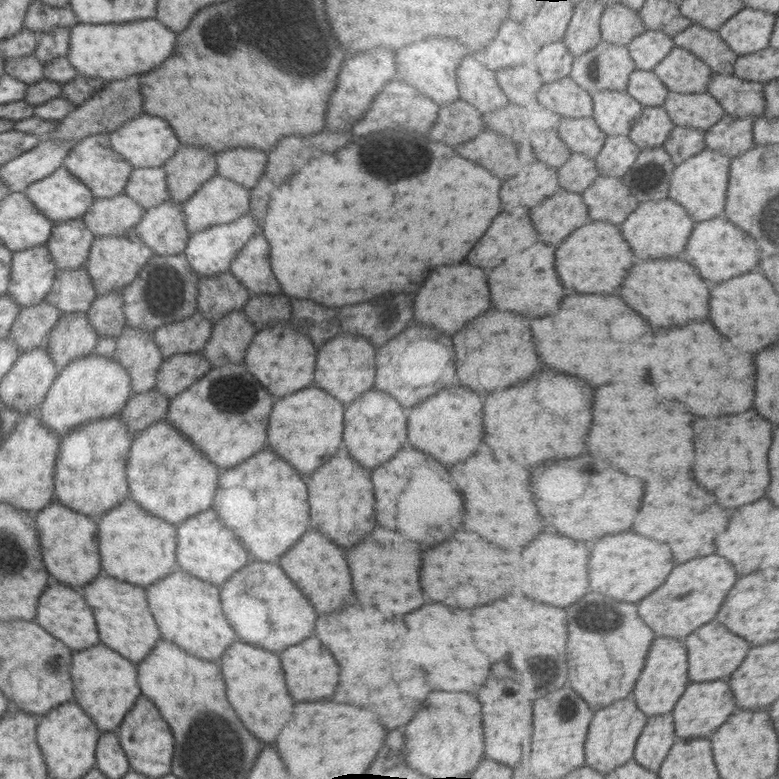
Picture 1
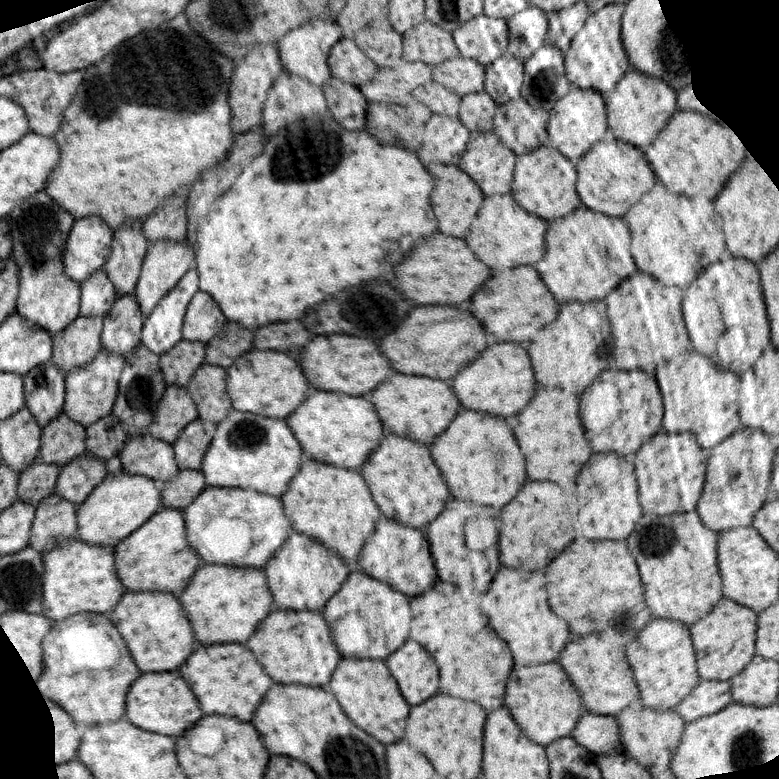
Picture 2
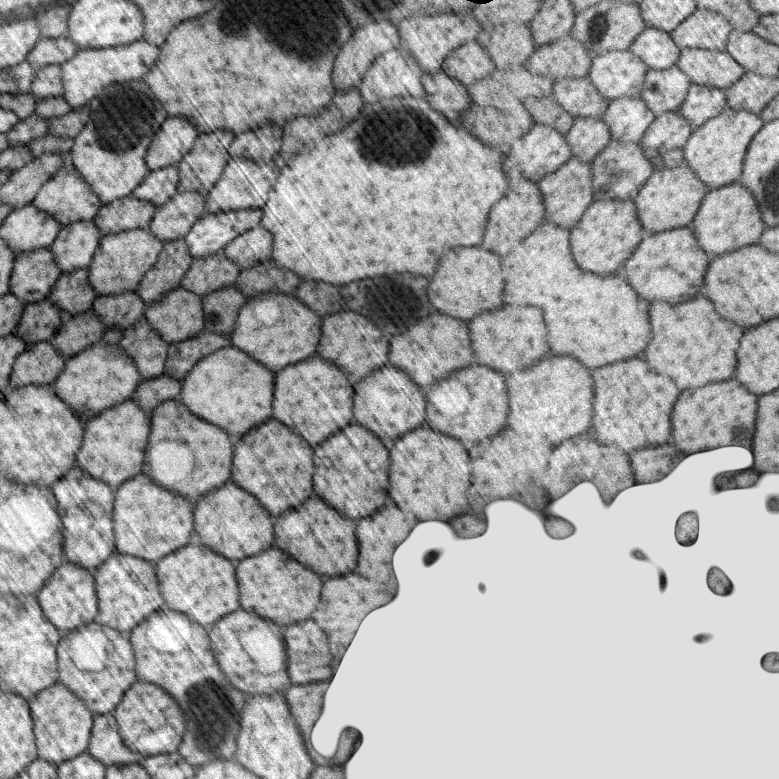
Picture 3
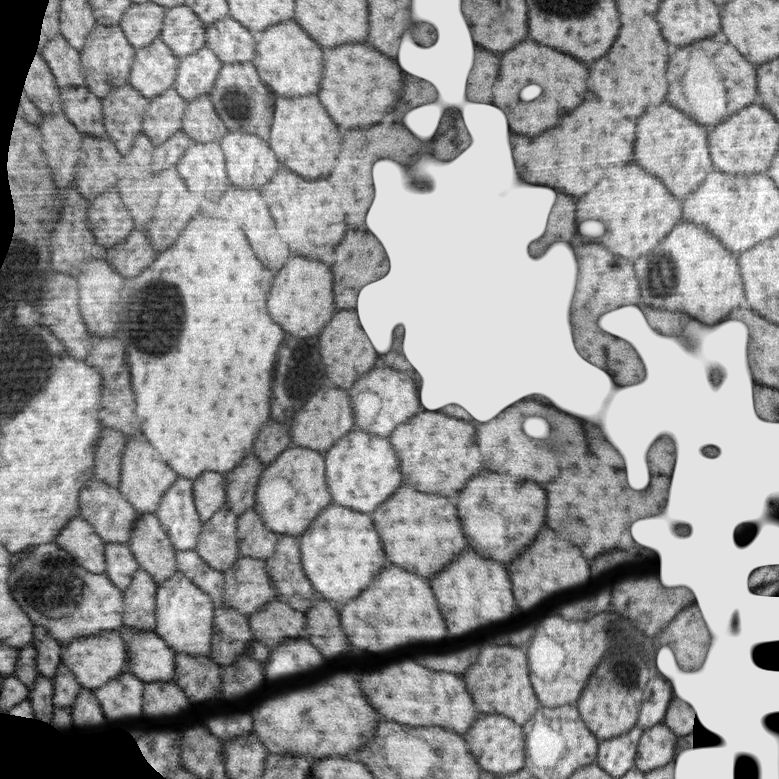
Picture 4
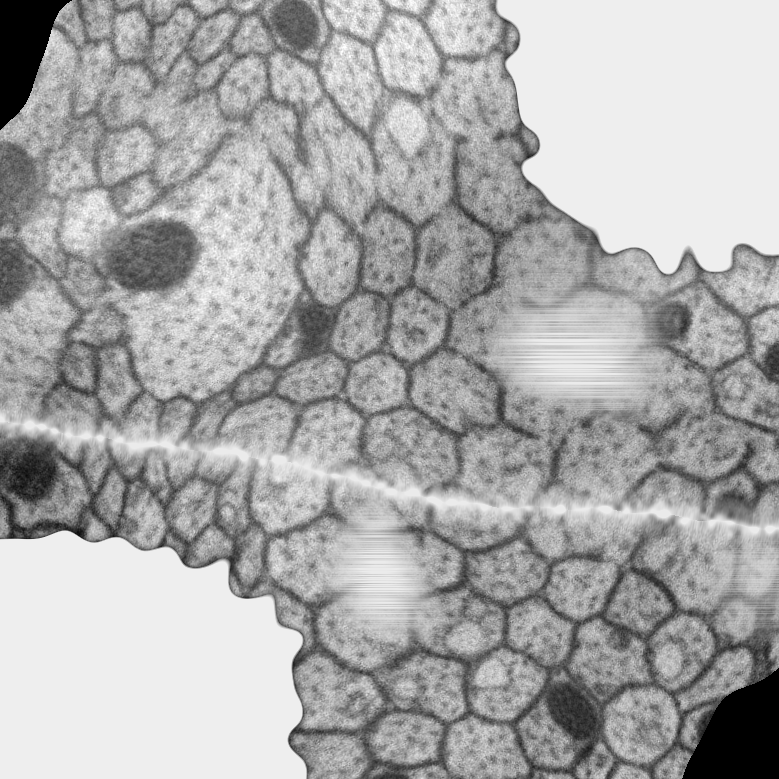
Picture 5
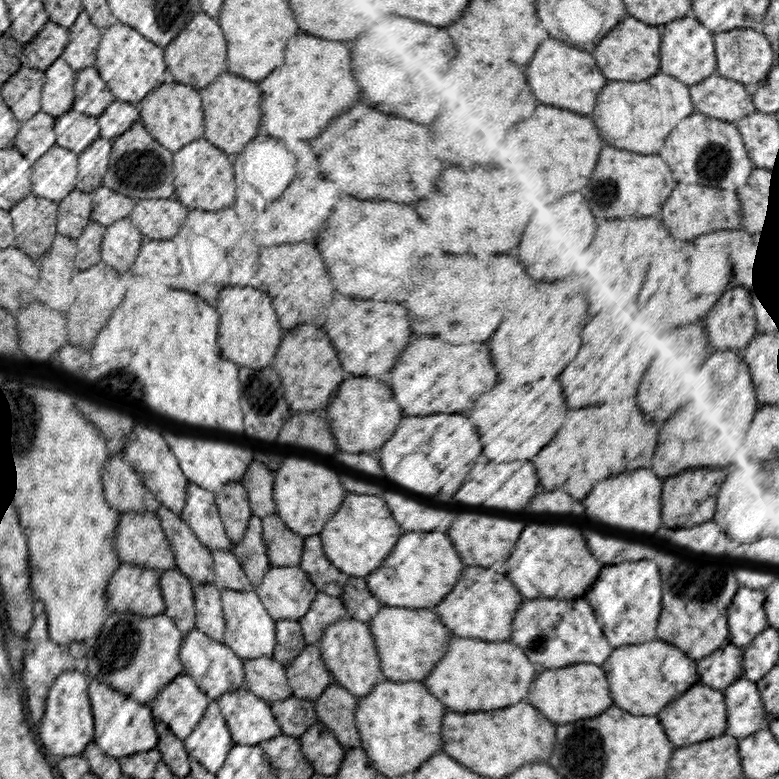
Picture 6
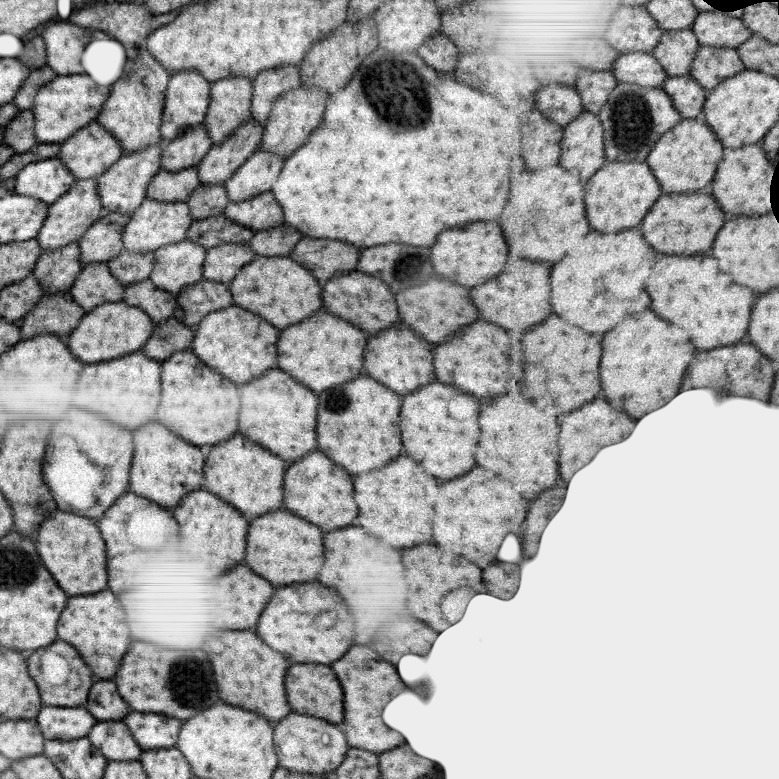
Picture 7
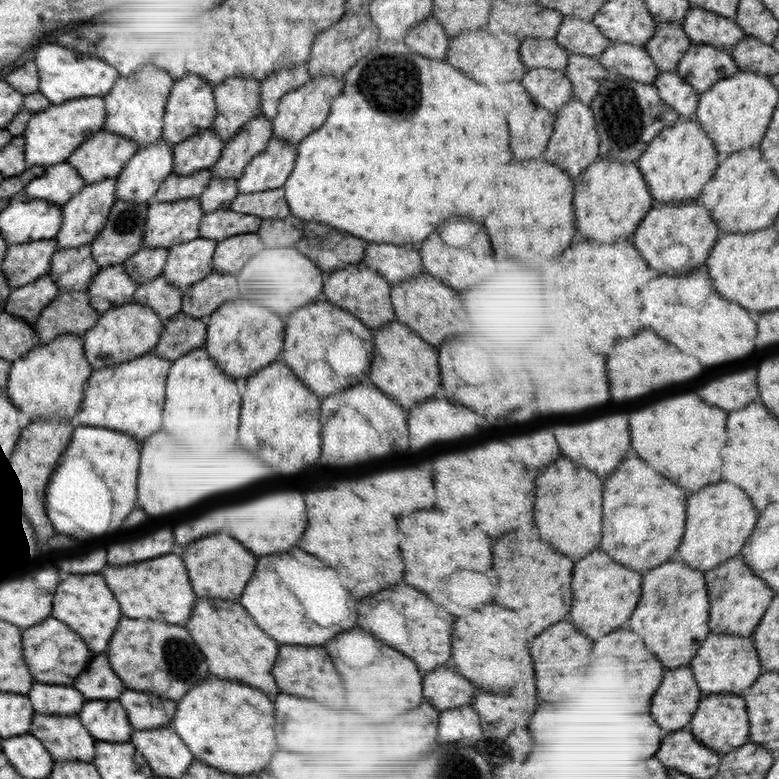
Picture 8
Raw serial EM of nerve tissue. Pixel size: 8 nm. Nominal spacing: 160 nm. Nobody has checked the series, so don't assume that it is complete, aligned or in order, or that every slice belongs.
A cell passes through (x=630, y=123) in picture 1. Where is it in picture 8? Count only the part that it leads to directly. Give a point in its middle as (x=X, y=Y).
(x=629, y=20)

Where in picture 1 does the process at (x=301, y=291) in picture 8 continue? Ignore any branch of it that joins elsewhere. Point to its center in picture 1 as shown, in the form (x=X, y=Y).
(x=282, y=362)

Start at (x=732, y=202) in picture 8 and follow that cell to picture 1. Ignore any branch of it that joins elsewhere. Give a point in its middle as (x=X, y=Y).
(x=721, y=249)

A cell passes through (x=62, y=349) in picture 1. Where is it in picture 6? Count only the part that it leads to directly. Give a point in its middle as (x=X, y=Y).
(x=308, y=676)

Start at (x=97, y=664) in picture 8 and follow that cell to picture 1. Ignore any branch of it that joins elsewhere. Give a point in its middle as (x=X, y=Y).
(x=110, y=761)

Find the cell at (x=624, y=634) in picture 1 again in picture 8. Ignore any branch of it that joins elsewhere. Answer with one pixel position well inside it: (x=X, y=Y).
(x=607, y=595)

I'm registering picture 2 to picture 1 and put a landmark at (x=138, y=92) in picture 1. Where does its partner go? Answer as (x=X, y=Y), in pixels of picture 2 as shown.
(x=53, y=205)

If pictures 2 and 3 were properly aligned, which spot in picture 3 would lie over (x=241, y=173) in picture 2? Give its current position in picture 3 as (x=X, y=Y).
(x=328, y=141)

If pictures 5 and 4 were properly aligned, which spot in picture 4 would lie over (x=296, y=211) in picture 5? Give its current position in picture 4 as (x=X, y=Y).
(x=254, y=262)

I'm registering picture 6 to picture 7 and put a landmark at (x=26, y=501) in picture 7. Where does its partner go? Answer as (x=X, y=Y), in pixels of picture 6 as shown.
(x=505, y=736)

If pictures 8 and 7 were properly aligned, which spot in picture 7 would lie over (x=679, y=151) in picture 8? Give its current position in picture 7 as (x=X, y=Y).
(x=689, y=137)

